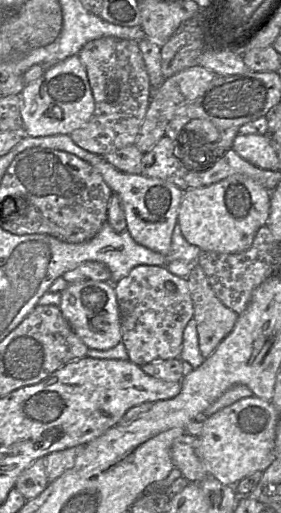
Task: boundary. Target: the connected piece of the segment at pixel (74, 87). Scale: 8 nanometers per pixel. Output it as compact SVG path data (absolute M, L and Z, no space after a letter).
M78 55L46 69L40 78L25 85L20 96L23 130L30 137L70 135L89 121L95 107L86 69Z

